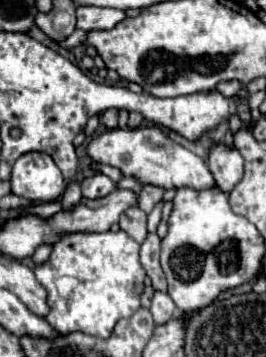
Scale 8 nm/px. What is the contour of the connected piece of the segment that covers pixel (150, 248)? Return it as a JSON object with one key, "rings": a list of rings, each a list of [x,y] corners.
{"rings":[[[149,233],[147,239],[141,243],[141,265],[147,273],[147,277],[153,281],[153,289],[157,291],[167,291],[167,281],[165,281],[165,273],[159,265],[159,243],[161,239],[157,237],[157,233]]]}

